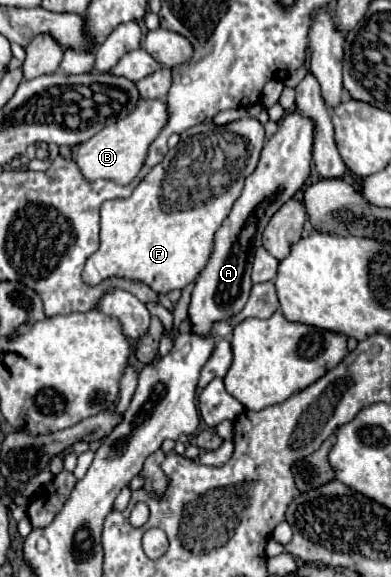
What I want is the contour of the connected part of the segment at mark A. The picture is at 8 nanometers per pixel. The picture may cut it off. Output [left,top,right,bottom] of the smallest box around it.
[189,111,315,335]

